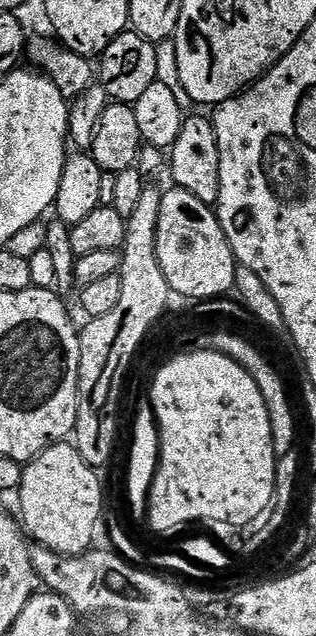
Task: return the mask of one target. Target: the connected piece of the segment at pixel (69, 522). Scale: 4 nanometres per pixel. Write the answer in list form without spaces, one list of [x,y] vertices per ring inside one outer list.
[[[74,443],[54,444],[42,452],[38,458],[26,465],[17,493],[22,527],[26,535],[36,545],[53,551],[59,557],[75,557],[87,552],[96,543],[94,530],[97,525],[97,514],[105,509],[103,502],[103,484],[99,481],[100,473],[91,468],[81,458]]]

